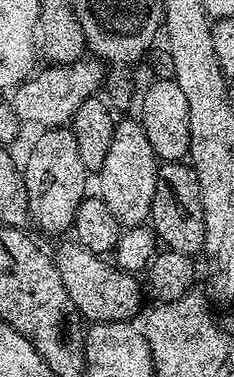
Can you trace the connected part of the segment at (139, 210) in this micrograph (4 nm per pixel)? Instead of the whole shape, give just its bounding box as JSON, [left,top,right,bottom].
[99,119,158,229]

